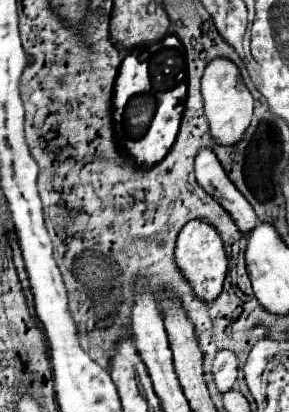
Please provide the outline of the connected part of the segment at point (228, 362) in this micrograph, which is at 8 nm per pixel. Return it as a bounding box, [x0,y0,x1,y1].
[213,350,237,394]

